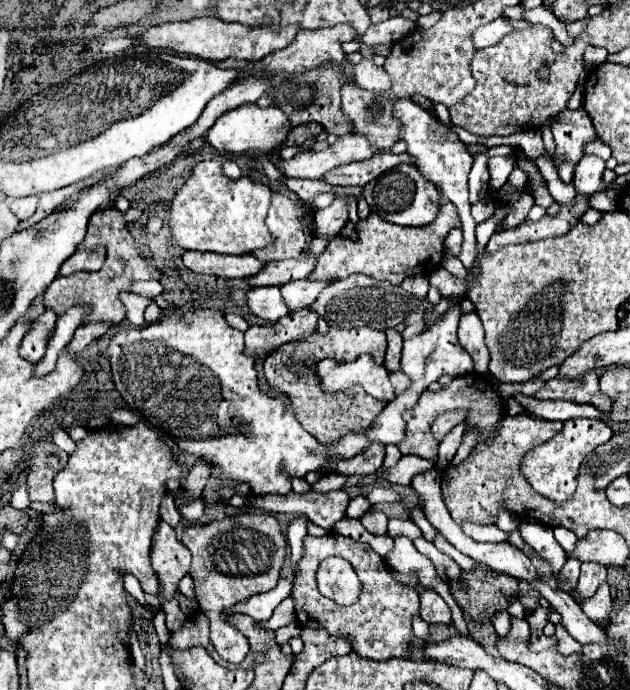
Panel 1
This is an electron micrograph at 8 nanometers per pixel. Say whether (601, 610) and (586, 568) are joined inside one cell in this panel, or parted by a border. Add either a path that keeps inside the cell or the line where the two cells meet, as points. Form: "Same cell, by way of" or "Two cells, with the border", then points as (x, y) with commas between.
Two cells, with the border (581, 606), (584, 602), (590, 600), (591, 597), (594, 597), (595, 593), (597, 592), (597, 589), (603, 583), (606, 582)

